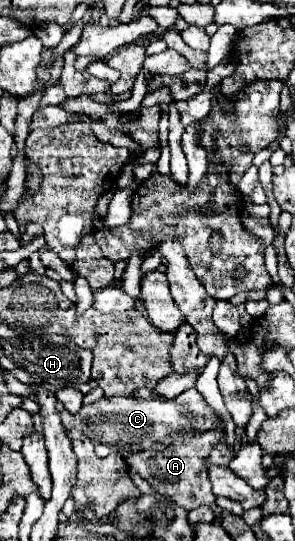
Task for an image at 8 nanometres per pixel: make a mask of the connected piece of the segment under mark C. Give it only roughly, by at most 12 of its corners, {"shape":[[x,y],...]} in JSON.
{"shape":[[194,387],[170,401],[102,397],[76,415],[98,457],[152,449],[172,431],[212,429]]}

